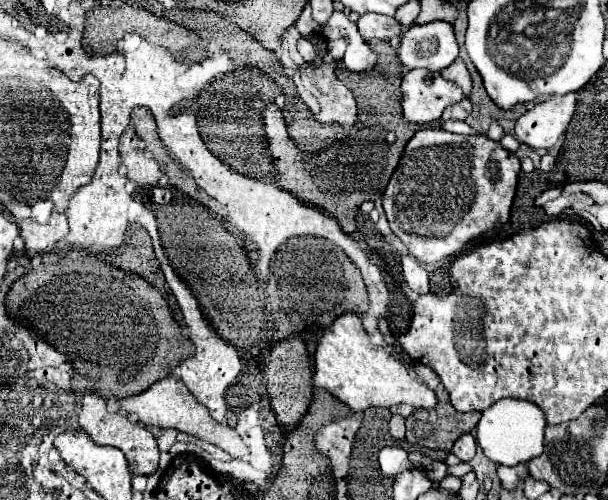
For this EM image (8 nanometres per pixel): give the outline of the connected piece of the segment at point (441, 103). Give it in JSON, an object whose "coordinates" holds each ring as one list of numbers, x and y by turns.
{"coordinates":[[412,69,404,75,402,81,402,109,404,109,404,117,412,123,430,123,430,121,438,121,442,111,450,105,456,105,464,99,462,89,452,83,446,81,438,71,428,71,428,69]]}

